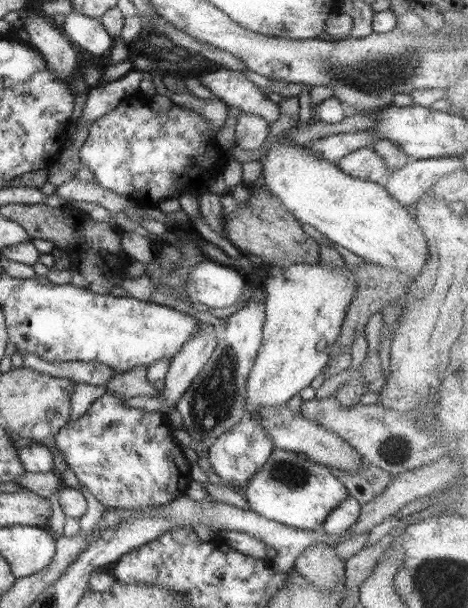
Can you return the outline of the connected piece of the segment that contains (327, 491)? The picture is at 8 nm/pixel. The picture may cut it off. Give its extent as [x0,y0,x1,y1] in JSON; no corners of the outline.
[242,448,348,531]

